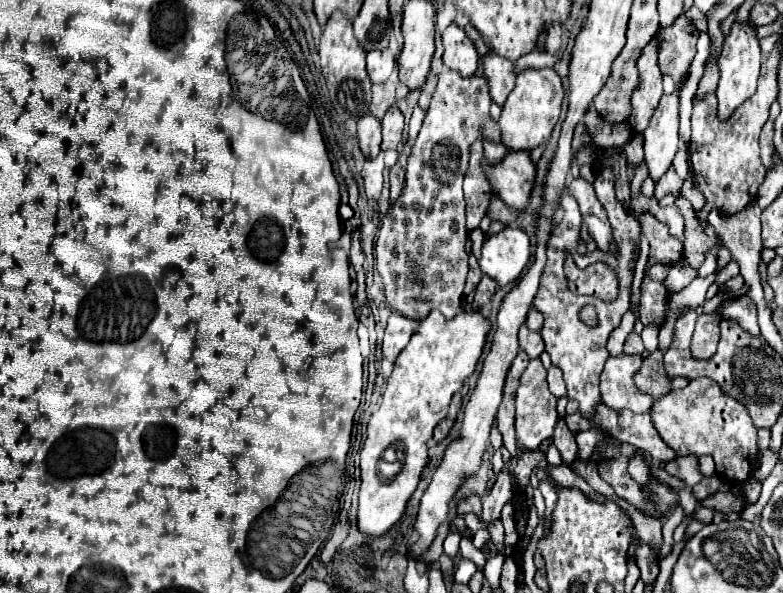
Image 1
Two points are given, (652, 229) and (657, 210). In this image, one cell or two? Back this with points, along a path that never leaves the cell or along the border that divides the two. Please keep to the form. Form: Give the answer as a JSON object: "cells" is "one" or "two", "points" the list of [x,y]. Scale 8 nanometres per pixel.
{"cells":"two","points":[[649,212],[659,219],[661,223],[669,225],[668,230],[670,230],[671,235],[679,238],[680,242],[684,242]]}

